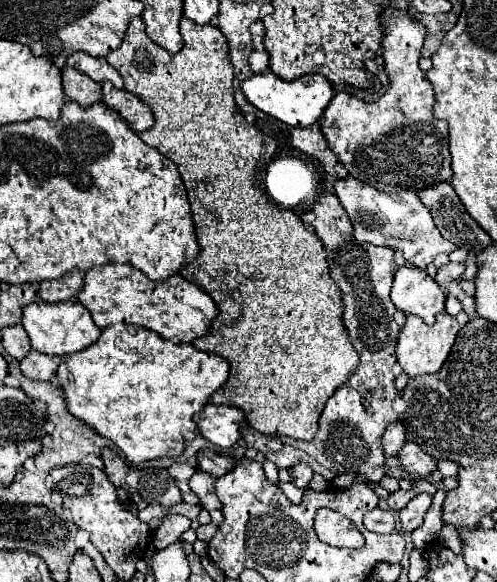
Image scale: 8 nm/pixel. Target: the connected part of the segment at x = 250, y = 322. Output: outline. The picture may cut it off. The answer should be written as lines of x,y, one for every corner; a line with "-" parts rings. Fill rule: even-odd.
133,17
123,35
123,45
105,59
123,77
123,89
135,93
153,111
155,125
137,133
139,139
177,165
189,193
199,255
187,263
179,275
211,295
219,309
219,315
211,321
209,333
195,339
191,345
229,361
229,379
211,395
209,403
241,409
249,427
263,435
287,435
311,441
317,433
317,419
323,405
359,363
359,355
343,329
341,293
329,277
323,245
317,235
307,231
301,221
295,221
291,209
283,209
271,201
263,189
265,169
275,159
277,145
273,137
259,129
251,131
235,105
231,85
233,65
227,53
227,39
217,27
197,25
185,17
181,19
181,35
185,45
179,53
171,55
147,37
143,21

